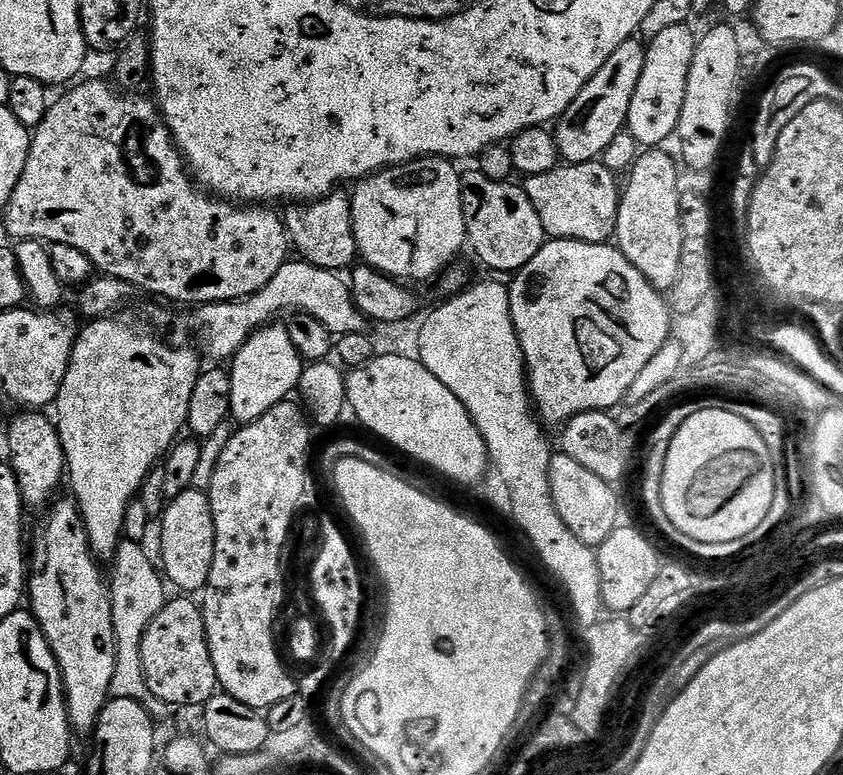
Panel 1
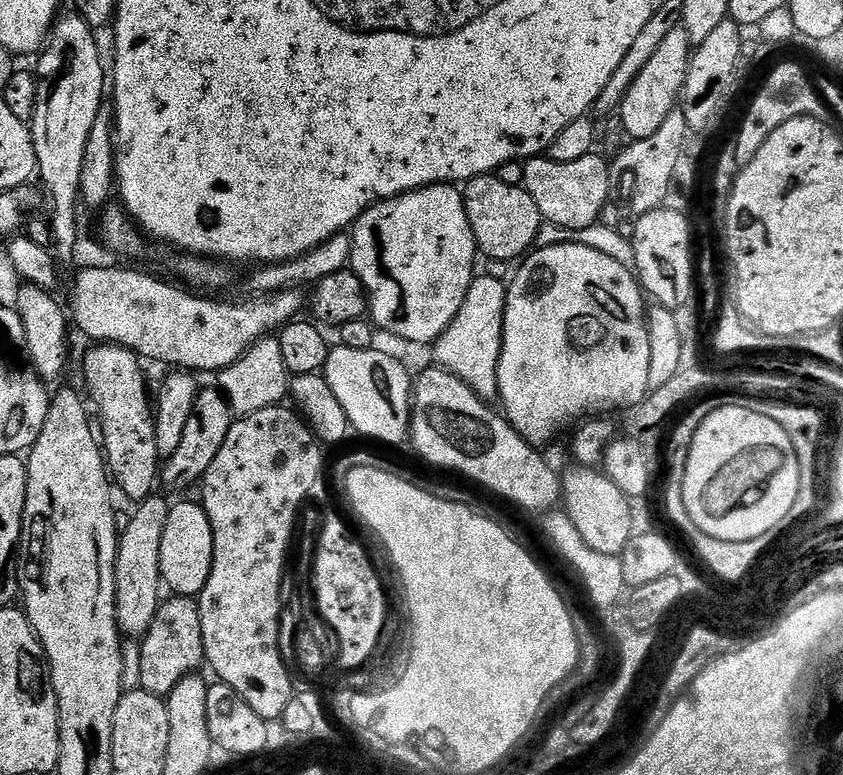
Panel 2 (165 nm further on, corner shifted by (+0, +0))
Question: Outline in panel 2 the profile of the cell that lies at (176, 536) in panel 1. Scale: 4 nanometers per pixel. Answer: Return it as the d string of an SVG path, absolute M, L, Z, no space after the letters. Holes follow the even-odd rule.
M173 503L168 509L166 530L162 530L160 579L163 587L177 596L199 597L200 592L206 586L206 578L210 578L213 562L214 534L203 503Z

